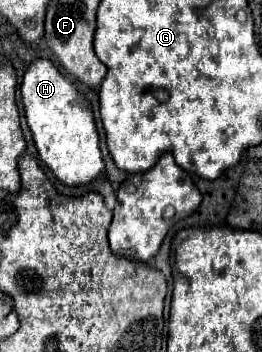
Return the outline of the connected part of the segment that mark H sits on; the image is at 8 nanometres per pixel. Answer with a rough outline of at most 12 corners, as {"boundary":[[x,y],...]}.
{"boundary":[[37,58],[21,102],[41,160],[63,184],[105,166],[91,104]]}

